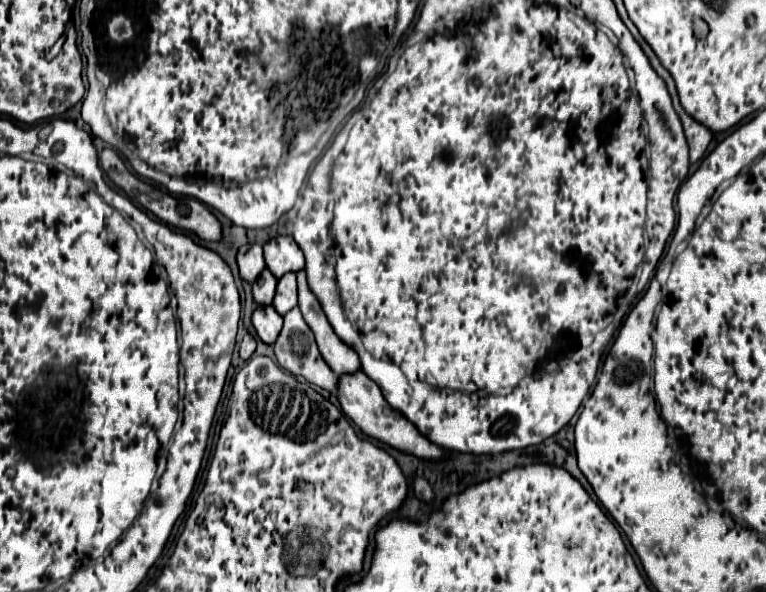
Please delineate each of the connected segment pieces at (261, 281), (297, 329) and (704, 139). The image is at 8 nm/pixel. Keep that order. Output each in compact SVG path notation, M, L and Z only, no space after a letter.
M265 268L261 272L261 276L253 282L255 302L261 304L261 306L269 306L273 302L273 296L275 296L275 286L277 286L277 278Z
M293 308L291 312L285 314L285 326L275 342L275 356L277 356L277 362L283 370L295 374L295 376L303 376L309 384L317 384L321 386L323 390L327 392L333 392L337 394L337 384L339 384L339 376L327 366L327 362L323 362L319 350L317 350L317 344L315 344L315 338L309 330L309 326L305 324L299 308Z
M677 96L673 100L673 108L675 108L677 116L681 118L681 124L683 124L683 130L685 130L685 138L687 138L687 144L689 144L689 158L691 158L691 162L697 162L699 158L703 158L703 154L705 154L705 150L711 142L711 132L707 132L705 126L691 120L691 116L687 116L687 112L681 110Z

